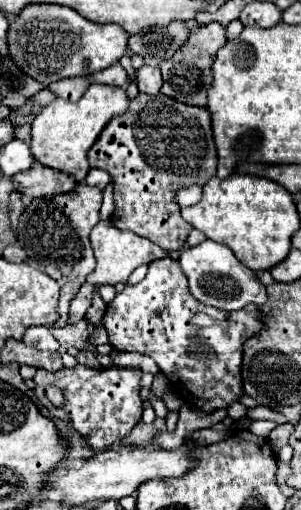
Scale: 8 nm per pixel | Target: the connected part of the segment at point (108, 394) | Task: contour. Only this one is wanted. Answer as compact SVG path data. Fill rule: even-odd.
M76 365L72 369L62 369L56 373L50 371L36 371L34 383L36 383L36 397L40 403L58 419L66 421L68 427L72 427L78 433L84 433L84 441L90 449L102 451L110 445L122 441L140 421L142 421L142 399L140 399L140 369L92 369L86 365ZM46 385L56 385L62 389L66 397L66 405L56 409L44 395Z

